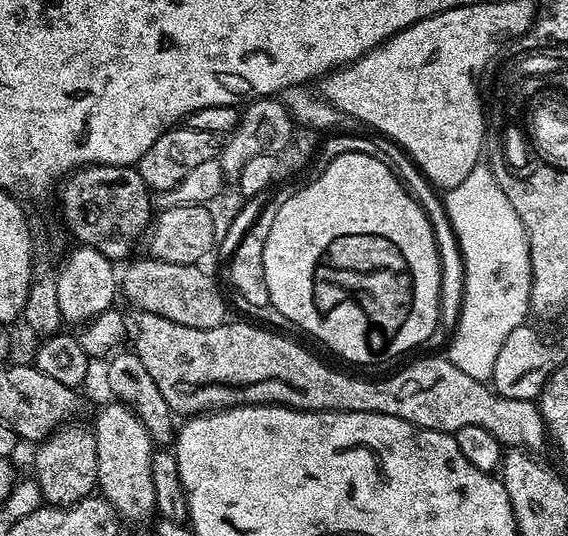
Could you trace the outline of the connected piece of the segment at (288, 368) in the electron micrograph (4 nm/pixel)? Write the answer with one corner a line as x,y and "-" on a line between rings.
137,313
136,318
136,346
134,353
140,357
146,372
150,372
150,377
154,379
154,384
158,384
158,392
162,392
162,396
166,400
166,404
171,408
173,415
180,416
199,416
205,412
213,410
222,410
229,406
289,406
295,410
341,410
342,412
378,412
386,416
398,416
402,420
406,420
410,424
420,427
422,430
437,430
443,434
455,435
458,428
466,428
467,426
481,426
486,428
500,442
504,448
519,448
528,451
533,456
543,455
544,438
546,442
546,427
544,418
540,414
540,407
535,401
529,400
510,400
496,393
491,385
474,380
474,376
466,376
466,372
462,372
462,368
458,368
454,363
448,361
447,357
440,358
420,358
417,362
409,364
405,370
400,370
397,374
392,374
389,378
380,378
377,382
371,382
368,378
355,378
352,374
343,374
340,370
335,370
332,366
327,366
320,358
315,358
310,351
304,346
299,346
296,342
291,342
288,338
283,338
280,334
275,334
272,330
263,330
260,326
251,326
248,322
232,322
225,321
222,326
214,328
186,328
186,324
174,324
174,320
166,320
166,316
158,316
157,314

